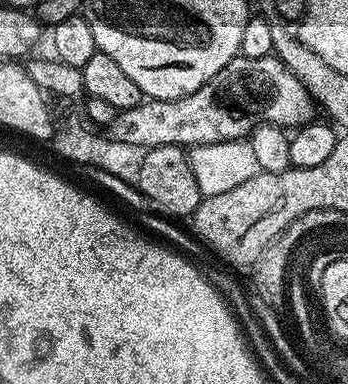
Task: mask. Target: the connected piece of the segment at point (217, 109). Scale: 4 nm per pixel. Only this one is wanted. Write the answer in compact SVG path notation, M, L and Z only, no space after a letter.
M240 55L231 59L223 71L219 71L206 85L199 87L186 97L170 101L142 100L141 104L122 109L116 119L107 127L110 138L119 143L131 143L154 149L156 145L179 145L196 147L210 145L216 141L239 141L248 138L260 125L279 125L282 127L300 127L314 120L315 102L303 82L286 67L275 55L263 59L247 59Z

